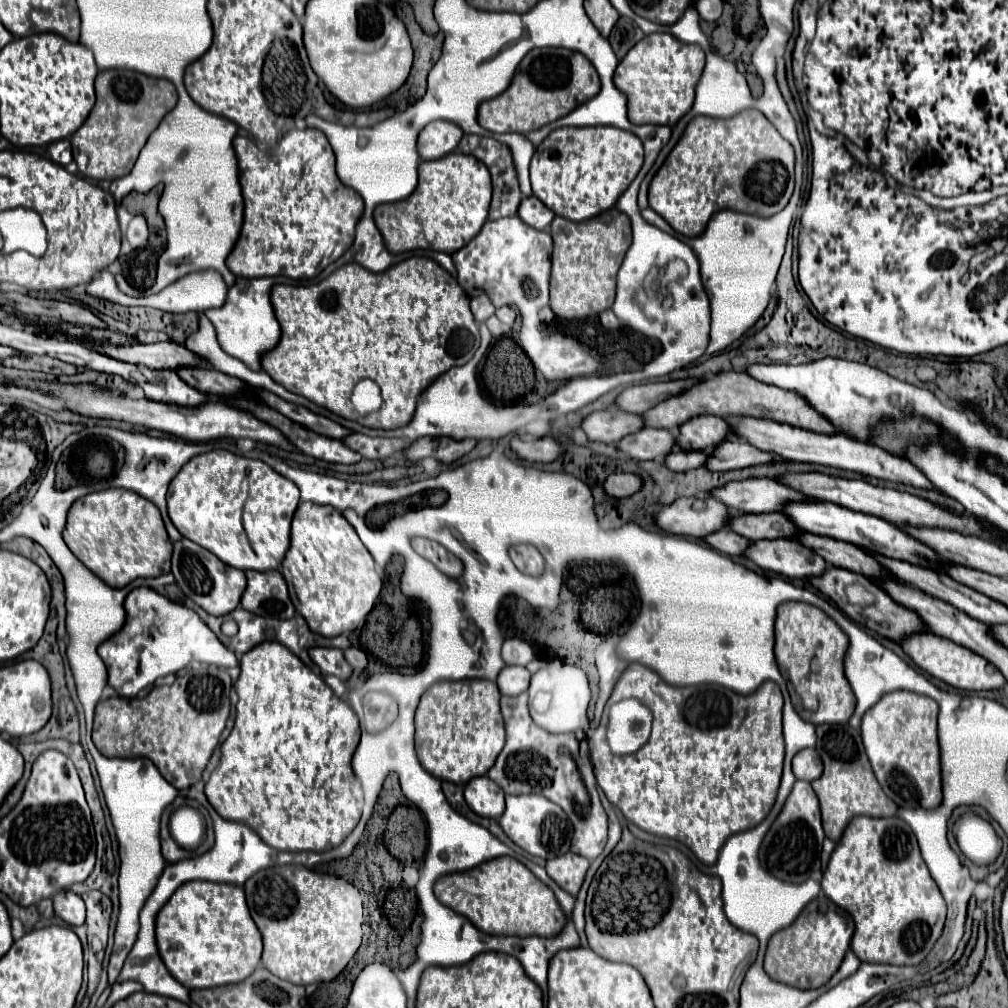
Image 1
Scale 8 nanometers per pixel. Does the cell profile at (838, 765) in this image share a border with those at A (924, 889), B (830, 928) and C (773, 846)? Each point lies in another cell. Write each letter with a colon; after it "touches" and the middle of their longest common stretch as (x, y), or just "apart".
A: touches (867, 816)
B: apart
C: touches (819, 808)

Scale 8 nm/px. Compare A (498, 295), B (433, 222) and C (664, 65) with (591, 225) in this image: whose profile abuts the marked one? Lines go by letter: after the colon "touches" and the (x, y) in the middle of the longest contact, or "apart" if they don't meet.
A: touches (549, 277)
B: apart
C: apart

